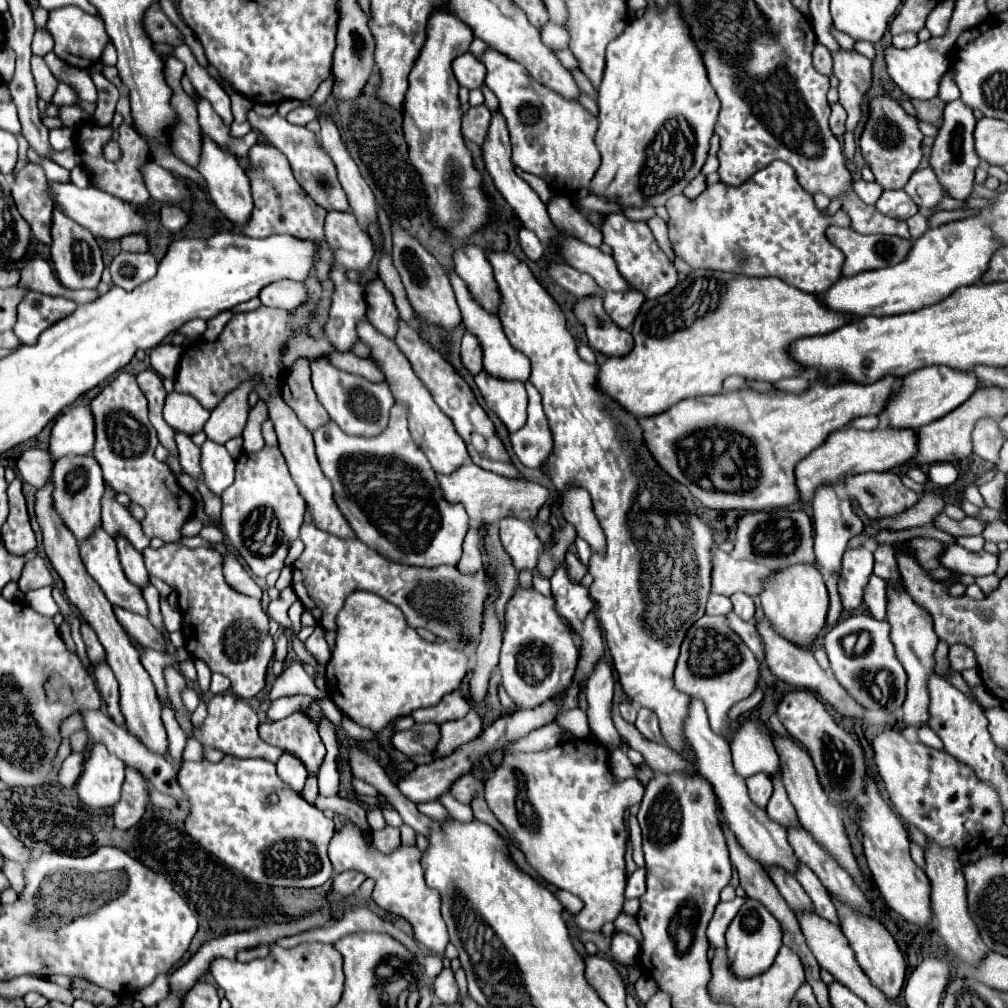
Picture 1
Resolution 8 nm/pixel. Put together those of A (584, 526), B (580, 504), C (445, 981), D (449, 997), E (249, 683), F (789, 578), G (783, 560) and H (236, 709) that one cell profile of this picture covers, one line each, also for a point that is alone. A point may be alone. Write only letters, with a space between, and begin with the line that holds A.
A B
C D
E
F
G
H

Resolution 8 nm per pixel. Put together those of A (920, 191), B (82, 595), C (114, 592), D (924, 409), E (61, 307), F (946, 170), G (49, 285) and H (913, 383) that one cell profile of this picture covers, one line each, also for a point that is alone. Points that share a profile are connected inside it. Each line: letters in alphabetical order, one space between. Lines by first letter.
A
B
C
D H
E
F
G

